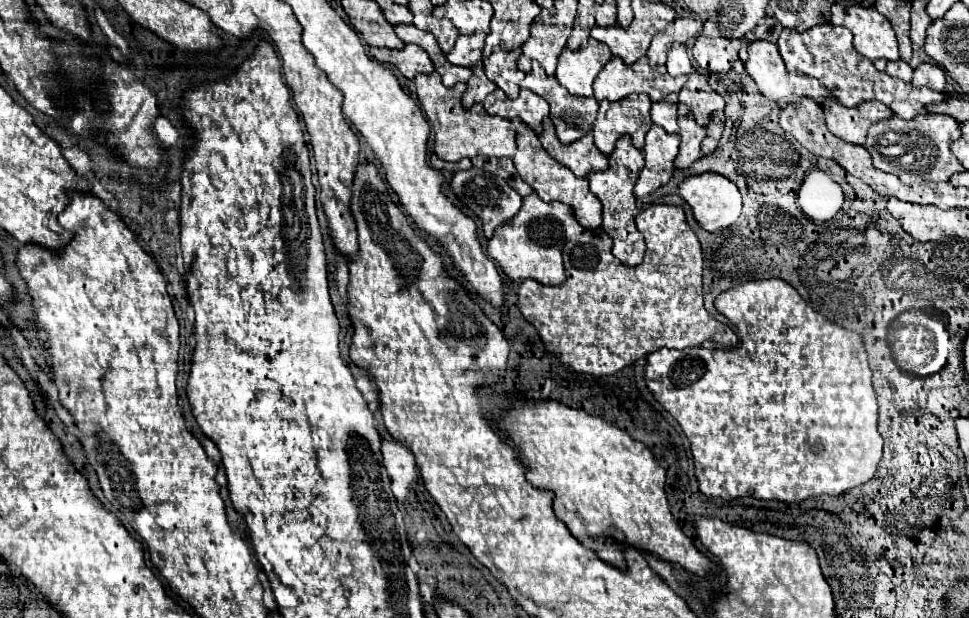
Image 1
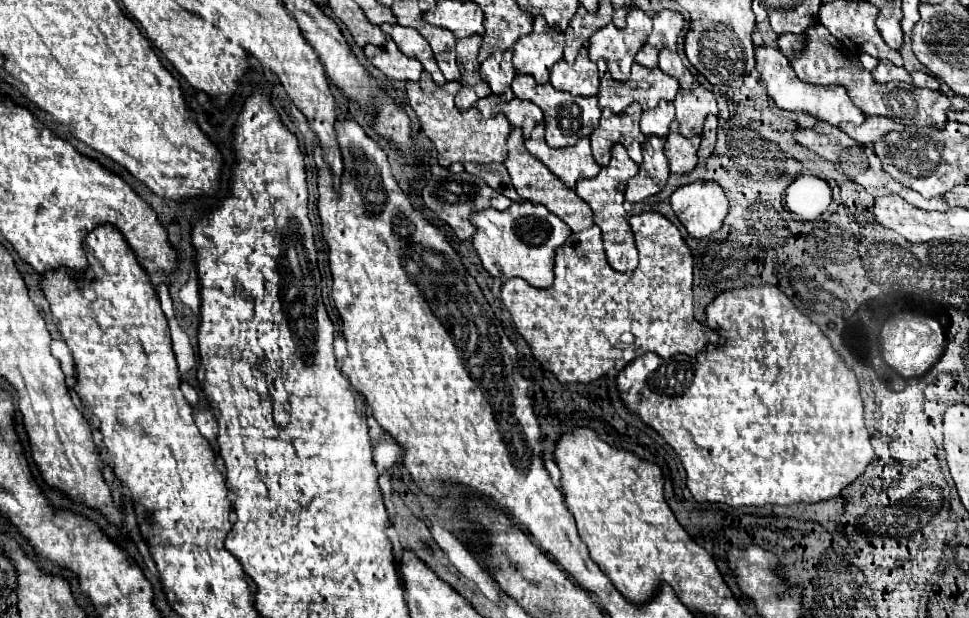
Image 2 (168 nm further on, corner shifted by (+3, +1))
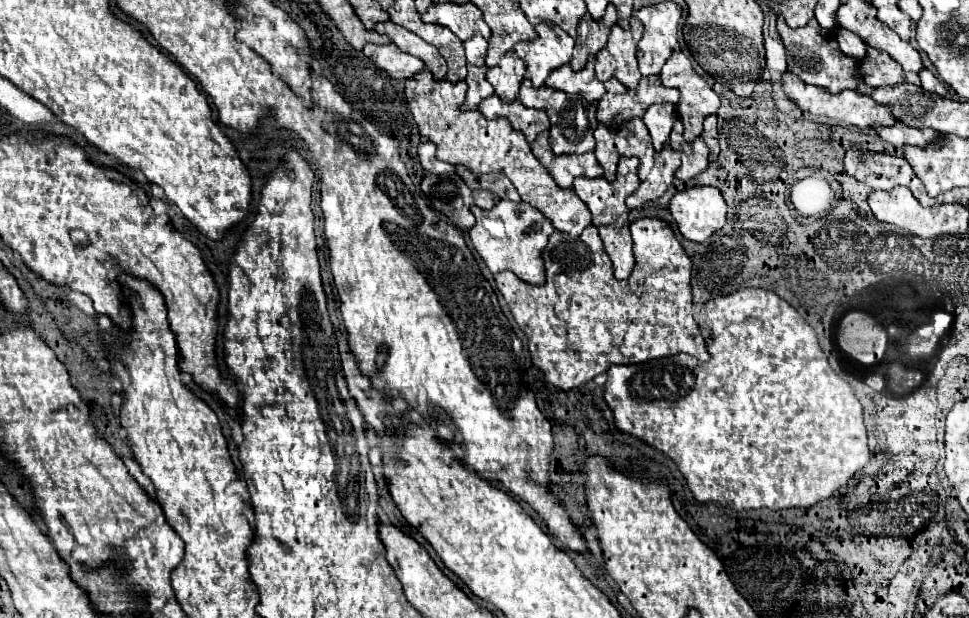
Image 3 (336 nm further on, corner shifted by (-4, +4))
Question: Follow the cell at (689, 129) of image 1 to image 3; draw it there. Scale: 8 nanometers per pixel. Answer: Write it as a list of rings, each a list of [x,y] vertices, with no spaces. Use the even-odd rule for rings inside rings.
[[[676,120],[668,144],[682,154],[682,166],[676,170],[676,178],[690,180],[708,166],[708,148],[706,148],[702,138],[696,138],[694,142],[688,144],[682,138],[682,132],[684,132],[684,126],[680,120]]]

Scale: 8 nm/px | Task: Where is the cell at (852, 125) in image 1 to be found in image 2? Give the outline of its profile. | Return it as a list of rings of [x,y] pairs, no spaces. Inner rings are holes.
[[[867,117],[865,123],[861,123],[859,127],[855,125],[839,125],[841,131],[845,131],[849,137],[853,137],[855,141],[859,143],[875,143],[875,141],[881,141],[887,133],[891,131],[903,131],[905,127],[897,121],[891,121],[887,117]]]

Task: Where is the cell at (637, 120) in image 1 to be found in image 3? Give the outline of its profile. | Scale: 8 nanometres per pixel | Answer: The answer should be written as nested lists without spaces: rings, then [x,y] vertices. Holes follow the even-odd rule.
[[[632,118],[622,122],[622,126],[606,126],[598,124],[594,130],[596,138],[596,158],[604,168],[604,176],[614,180],[616,164],[620,156],[638,156],[640,158],[640,178],[646,180],[654,166],[656,150],[650,142],[650,134],[642,122],[642,118]]]

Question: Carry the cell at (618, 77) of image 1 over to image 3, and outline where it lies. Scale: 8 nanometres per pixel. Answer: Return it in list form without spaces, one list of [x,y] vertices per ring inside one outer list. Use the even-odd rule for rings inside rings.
[[[642,76],[640,86],[636,90],[622,86],[616,78],[604,82],[606,94],[598,102],[598,120],[612,126],[620,126],[624,120],[636,118],[648,110],[652,104],[672,102],[676,104],[680,98],[678,88],[666,88],[660,82],[660,76]]]

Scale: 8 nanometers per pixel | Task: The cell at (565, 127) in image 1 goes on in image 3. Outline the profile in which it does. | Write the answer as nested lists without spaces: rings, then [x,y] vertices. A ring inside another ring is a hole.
[[[530,80],[520,84],[518,100],[528,108],[544,108],[550,118],[550,146],[554,154],[584,154],[594,150],[594,136],[592,132],[598,126],[598,102],[586,102],[584,98],[564,94],[562,90],[554,90],[548,86],[534,88]]]

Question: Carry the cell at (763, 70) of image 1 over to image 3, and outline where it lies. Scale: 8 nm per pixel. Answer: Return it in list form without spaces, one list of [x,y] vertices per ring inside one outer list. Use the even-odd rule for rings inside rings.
[[[784,72],[784,78],[782,78],[782,88],[788,96],[788,100],[792,100],[802,112],[808,112],[812,116],[824,116],[824,118],[832,118],[836,122],[842,122],[842,124],[852,124],[852,126],[858,126],[862,130],[868,130],[868,128],[876,128],[876,126],[890,126],[890,122],[894,120],[894,116],[890,116],[890,110],[886,110],[886,106],[874,102],[872,98],[866,98],[866,96],[860,96],[858,92],[854,90],[842,90],[838,94],[830,94],[826,88],[822,86],[812,86],[812,84],[806,84],[802,82],[796,74],[792,72]]]

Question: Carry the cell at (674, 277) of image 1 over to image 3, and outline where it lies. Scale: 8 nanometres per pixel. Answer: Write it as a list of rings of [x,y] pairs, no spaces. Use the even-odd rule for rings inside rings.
[[[640,218],[630,224],[630,230],[634,238],[636,268],[628,280],[614,278],[612,262],[594,226],[588,226],[580,236],[570,236],[564,232],[554,232],[550,236],[544,250],[548,276],[542,286],[526,284],[512,272],[498,272],[494,276],[514,320],[528,338],[532,362],[544,372],[546,384],[570,390],[590,382],[594,376],[606,372],[614,364],[640,364],[680,352],[692,354],[698,360],[710,358],[700,326],[692,318],[692,260],[678,242],[672,226],[660,218]]]

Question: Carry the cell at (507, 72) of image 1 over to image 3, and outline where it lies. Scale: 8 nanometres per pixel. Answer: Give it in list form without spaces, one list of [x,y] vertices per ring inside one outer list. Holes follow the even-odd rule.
[[[510,50],[498,66],[488,68],[486,80],[494,86],[502,102],[514,102],[518,98],[518,88],[524,78],[524,62],[518,60],[516,52]]]

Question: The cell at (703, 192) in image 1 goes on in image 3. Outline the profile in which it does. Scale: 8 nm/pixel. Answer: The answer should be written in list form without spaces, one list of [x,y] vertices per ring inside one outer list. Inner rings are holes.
[[[692,186],[670,200],[672,218],[684,238],[704,242],[726,222],[726,200],[714,186]]]

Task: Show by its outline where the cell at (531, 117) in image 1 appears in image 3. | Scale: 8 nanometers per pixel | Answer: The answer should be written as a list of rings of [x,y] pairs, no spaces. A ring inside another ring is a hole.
[[[494,96],[482,100],[482,110],[484,110],[484,116],[490,120],[490,118],[498,118],[498,114],[502,114],[504,118],[510,120],[512,128],[516,130],[522,130],[526,134],[526,140],[528,142],[534,142],[534,138],[542,132],[542,130],[548,130],[550,122],[548,122],[548,114],[546,110],[538,110],[538,108],[526,108],[522,106],[522,102],[514,100],[514,102],[494,102]]]

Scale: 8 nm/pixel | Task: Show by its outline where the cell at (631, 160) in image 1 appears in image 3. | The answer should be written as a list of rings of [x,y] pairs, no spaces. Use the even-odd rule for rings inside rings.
[[[622,156],[620,162],[618,162],[618,174],[616,174],[614,182],[608,182],[604,176],[600,176],[600,178],[576,178],[574,180],[574,192],[590,208],[592,224],[600,232],[604,248],[608,250],[608,256],[610,256],[610,260],[614,264],[614,276],[618,280],[628,278],[632,274],[634,266],[636,266],[634,242],[632,242],[630,222],[628,222],[628,208],[626,208],[624,200],[626,200],[626,196],[630,196],[640,186],[638,166],[640,166],[640,160],[636,156],[630,156],[630,158]]]

